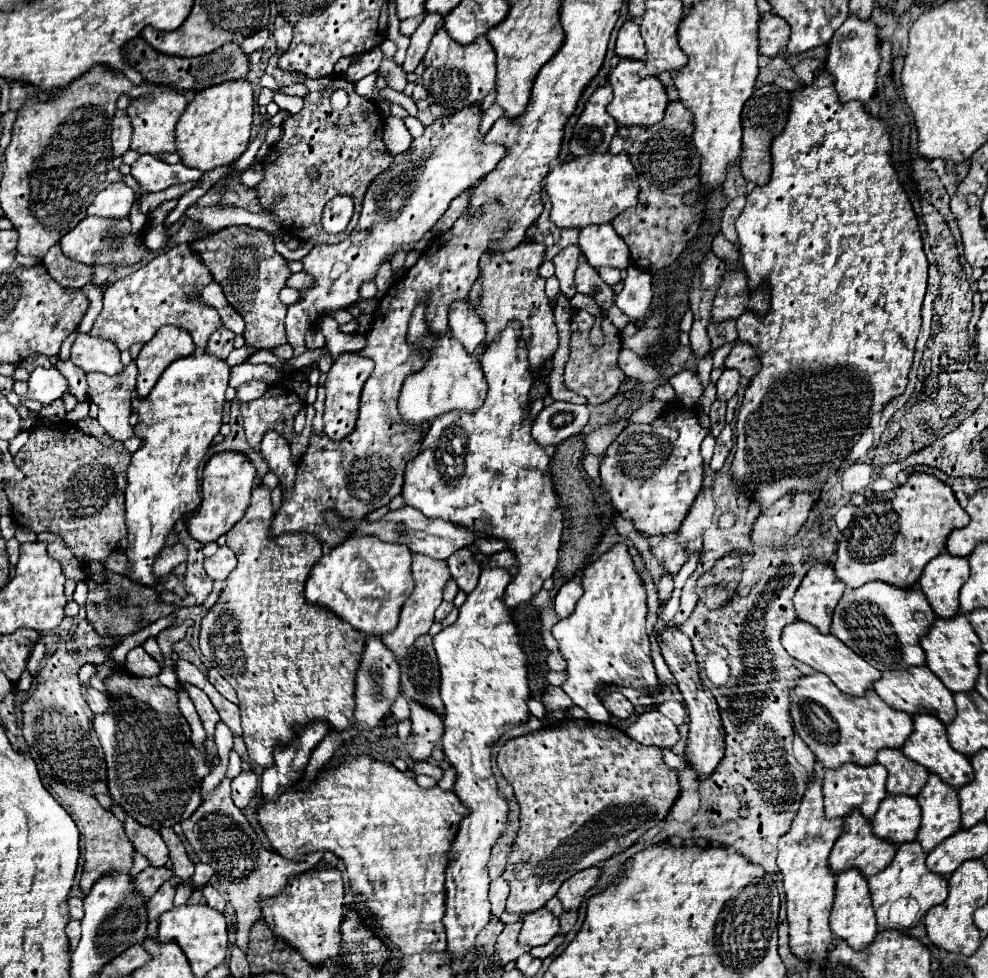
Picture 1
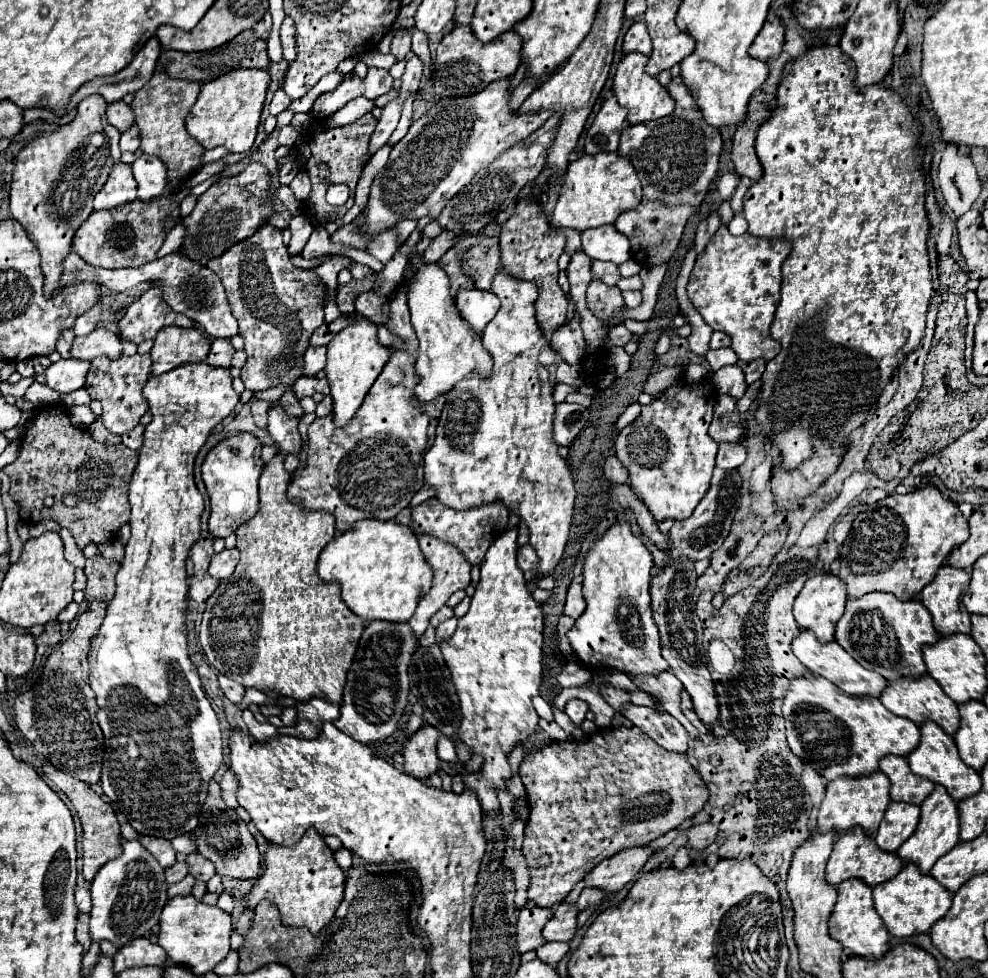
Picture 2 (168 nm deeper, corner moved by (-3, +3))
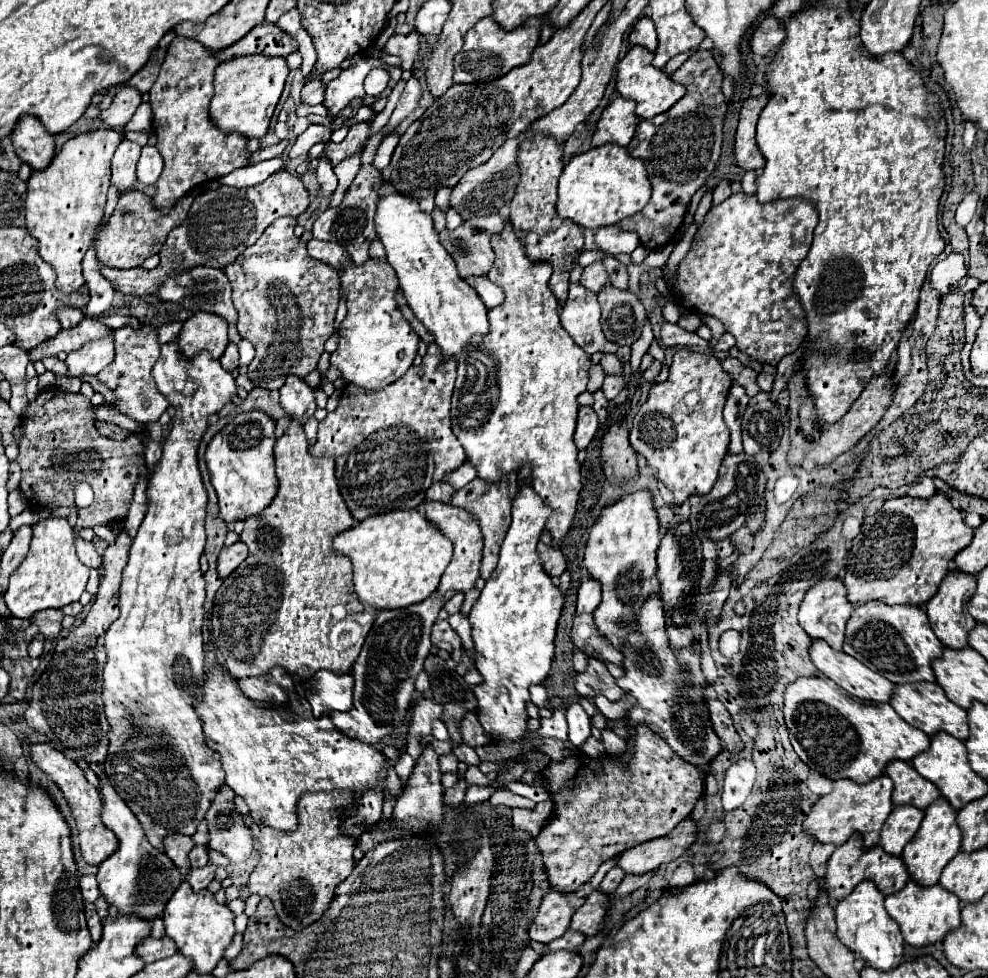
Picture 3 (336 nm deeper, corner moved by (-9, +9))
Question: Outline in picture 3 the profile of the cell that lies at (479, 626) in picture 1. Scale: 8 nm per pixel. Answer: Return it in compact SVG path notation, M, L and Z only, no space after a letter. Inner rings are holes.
M522 485L512 503L512 525L502 543L498 567L468 615L476 647L476 669L484 677L484 683L472 689L478 699L480 723L492 739L520 739L528 733L528 689L548 677L554 659L554 637L564 609L564 595L546 575L536 551L548 515L550 509L538 493L530 485Z

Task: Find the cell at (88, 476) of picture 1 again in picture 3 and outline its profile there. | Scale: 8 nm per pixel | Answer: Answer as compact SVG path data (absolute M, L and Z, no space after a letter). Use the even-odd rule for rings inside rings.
M40 391L24 411L18 437L20 455L16 461L22 467L20 491L30 505L48 505L52 509L72 507L74 485L78 481L86 481L94 489L94 503L80 511L76 531L124 519L132 505L138 477L148 473L142 457L142 441L136 435L130 435L124 441L102 437L90 419L90 409L92 403L82 393L56 391L44 401L44 391Z

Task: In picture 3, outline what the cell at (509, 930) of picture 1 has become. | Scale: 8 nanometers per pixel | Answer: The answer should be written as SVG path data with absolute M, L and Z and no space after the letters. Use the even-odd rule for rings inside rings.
M550 891L542 903L540 909L528 929L530 939L540 941L540 943L550 943L558 939L568 927L574 911L584 903L584 897L578 897L576 893L560 893L560 891Z

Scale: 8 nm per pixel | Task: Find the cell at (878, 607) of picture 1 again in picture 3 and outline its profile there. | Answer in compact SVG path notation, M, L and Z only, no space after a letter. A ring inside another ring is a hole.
M870 601L862 607L852 611L852 617L846 625L846 641L844 651L854 659L862 661L872 671L882 673L888 681L902 685L902 683L918 683L930 681L934 683L932 661L940 659L942 643L930 629L928 617L920 607L914 605L882 605Z

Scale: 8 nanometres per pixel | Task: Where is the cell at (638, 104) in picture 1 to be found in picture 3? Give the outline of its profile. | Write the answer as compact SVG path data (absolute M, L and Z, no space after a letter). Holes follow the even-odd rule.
M630 47L626 57L620 59L618 73L616 73L616 91L624 99L632 99L636 103L636 115L640 119L652 119L652 117L668 111L686 93L684 85L674 83L662 69L656 69L652 65L652 53L642 47Z

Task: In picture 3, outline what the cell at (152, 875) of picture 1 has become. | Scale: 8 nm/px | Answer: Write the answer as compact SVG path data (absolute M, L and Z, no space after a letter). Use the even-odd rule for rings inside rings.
M196 845L190 851L190 863L192 863L192 869L204 867L208 863L208 845Z

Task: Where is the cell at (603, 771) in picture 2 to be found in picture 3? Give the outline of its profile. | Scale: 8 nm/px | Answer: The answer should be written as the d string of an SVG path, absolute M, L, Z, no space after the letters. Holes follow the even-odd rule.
M650 727L636 729L634 757L630 759L628 767L620 767L618 759L612 755L602 755L596 759L576 755L564 759L562 763L550 763L548 769L542 771L542 775L554 799L554 815L538 833L536 845L542 851L548 881L558 891L576 891L582 883L588 883L598 867L610 857L640 843L668 835L682 819L692 813L692 809L704 795L704 779L700 771L676 757L666 741L658 737Z

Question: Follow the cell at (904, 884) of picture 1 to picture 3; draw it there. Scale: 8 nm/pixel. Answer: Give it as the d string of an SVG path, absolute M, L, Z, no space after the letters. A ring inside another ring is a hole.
M908 881L902 891L888 895L884 905L890 917L900 925L904 941L912 947L926 947L940 943L950 931L956 931L960 927L960 901L954 899L954 895L950 895L940 885L920 887L918 883Z

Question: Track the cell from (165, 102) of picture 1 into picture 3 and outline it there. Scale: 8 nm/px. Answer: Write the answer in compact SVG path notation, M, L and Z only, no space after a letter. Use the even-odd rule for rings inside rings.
M176 37L168 47L160 75L150 91L150 105L154 113L152 129L158 137L156 147L164 159L164 171L156 183L152 203L164 215L196 185L250 165L252 153L248 151L248 139L234 131L220 131L210 119L208 105L212 99L212 79L216 67L218 59L214 59L210 49L194 39Z

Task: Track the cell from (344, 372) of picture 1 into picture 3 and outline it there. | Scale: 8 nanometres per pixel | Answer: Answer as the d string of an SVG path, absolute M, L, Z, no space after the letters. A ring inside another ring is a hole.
M316 239L308 241L308 253L312 259L326 263L340 273L340 289L346 297L348 313L340 325L340 345L332 353L332 367L340 369L346 381L372 391L400 379L418 353L420 337L398 309L398 281L394 269L378 259L368 259L366 263L356 265L344 247Z

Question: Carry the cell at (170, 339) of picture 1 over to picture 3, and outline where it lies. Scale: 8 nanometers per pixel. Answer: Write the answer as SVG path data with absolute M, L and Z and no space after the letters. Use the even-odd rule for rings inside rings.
M194 313L178 335L178 345L186 357L206 349L214 359L220 359L228 343L228 323L214 313Z

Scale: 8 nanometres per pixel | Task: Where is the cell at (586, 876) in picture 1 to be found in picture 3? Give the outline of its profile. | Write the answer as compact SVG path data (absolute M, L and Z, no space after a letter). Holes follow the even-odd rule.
M686 817L682 823L678 823L678 827L674 827L670 835L640 843L638 847L620 853L618 865L626 873L636 873L636 875L654 871L660 865L678 859L696 841L696 835L698 835L696 823L692 821L692 817Z

